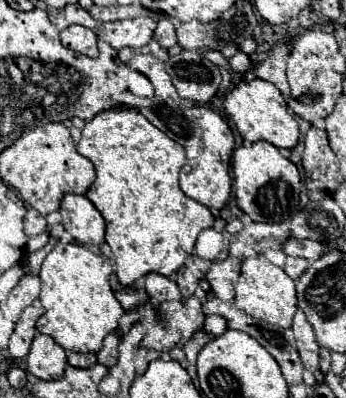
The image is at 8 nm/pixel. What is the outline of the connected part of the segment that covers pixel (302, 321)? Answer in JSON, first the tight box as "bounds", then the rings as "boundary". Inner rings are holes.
{"bounds":[292,307,318,371],"boundary":[[[298,307],[296,309],[296,317],[294,317],[294,323],[292,323],[292,333],[296,337],[296,347],[298,347],[298,355],[300,355],[300,361],[306,369],[314,371],[318,367],[318,339],[314,335],[314,329],[310,327],[310,321],[306,319],[304,311]]]}

